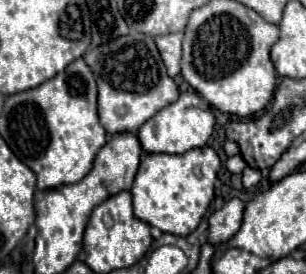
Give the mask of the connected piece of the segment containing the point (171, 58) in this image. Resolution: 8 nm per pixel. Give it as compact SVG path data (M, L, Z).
M175 32L175 34L165 34L165 36L157 36L155 44L161 52L161 58L167 66L169 76L177 76L179 74L179 62L181 62L181 40L183 40L183 32Z

